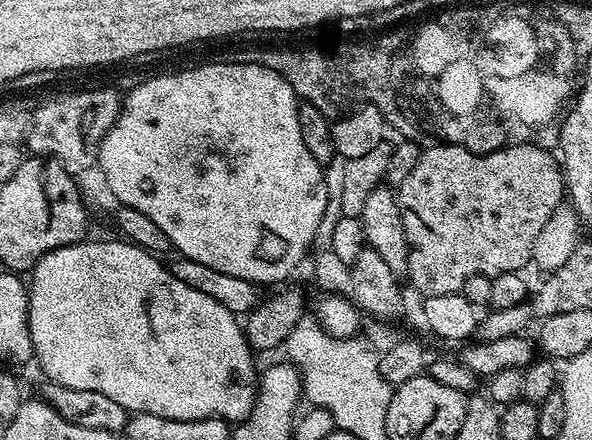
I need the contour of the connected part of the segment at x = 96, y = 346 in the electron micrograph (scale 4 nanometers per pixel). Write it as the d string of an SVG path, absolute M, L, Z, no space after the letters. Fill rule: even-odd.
M88 238L77 244L70 244L64 248L54 249L47 252L36 262L35 267L29 273L29 299L27 302L27 321L31 331L31 347L34 359L39 359L39 364L43 367L46 379L52 384L61 386L73 386L73 390L101 390L101 394L106 394L113 398L113 402L118 402L127 408L128 413L148 412L157 414L161 418L173 418L174 420L208 420L211 416L217 416L221 420L228 422L240 422L247 419L250 410L255 402L257 387L257 368L251 361L253 349L245 339L244 329L237 321L236 313L225 310L221 302L213 302L206 294L201 294L201 290L193 290L193 286L185 286L181 278L172 274L170 267L166 263L162 264L158 255L146 252L143 248L128 242L123 238L115 240L94 240ZM46 276L59 276L56 280L51 280L46 284L43 279Z

